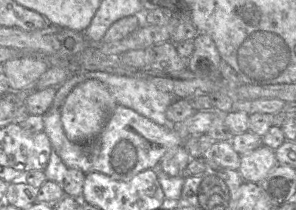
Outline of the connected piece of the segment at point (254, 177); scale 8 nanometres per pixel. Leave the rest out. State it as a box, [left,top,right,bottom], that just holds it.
[238,145,277,183]

